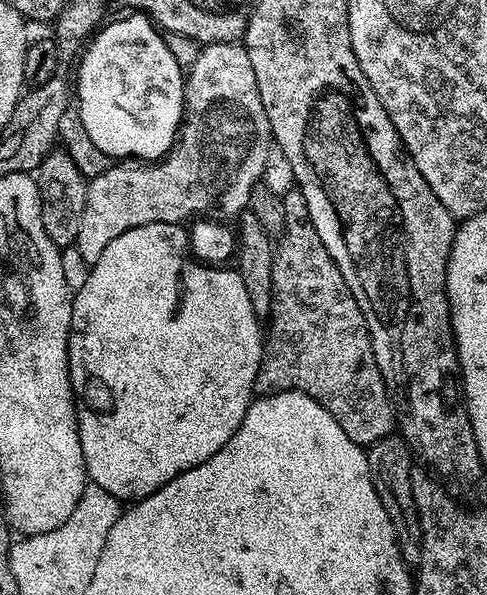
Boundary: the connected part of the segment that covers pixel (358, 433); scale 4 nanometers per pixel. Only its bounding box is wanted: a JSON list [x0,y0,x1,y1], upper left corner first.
[254,189,396,445]

